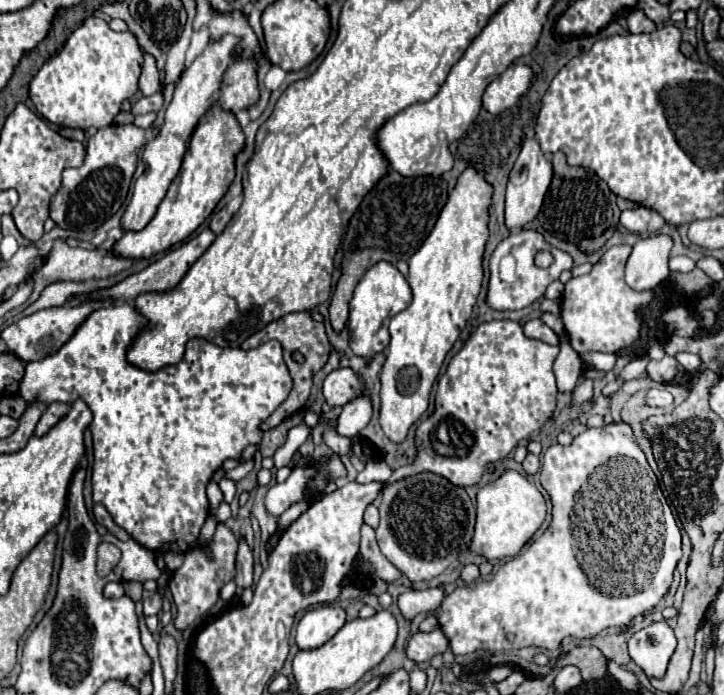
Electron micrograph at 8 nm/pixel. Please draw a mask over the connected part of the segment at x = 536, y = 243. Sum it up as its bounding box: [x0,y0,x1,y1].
[486,231,574,311]

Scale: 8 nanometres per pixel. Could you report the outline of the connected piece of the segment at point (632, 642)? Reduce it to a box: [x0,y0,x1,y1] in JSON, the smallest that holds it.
[628,621,676,679]

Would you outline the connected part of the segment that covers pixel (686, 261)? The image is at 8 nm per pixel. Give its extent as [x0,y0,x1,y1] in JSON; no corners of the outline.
[670,255,696,273]

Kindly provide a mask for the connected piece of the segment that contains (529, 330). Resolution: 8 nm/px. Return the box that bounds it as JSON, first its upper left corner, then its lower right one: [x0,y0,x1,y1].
[524,319,558,345]

